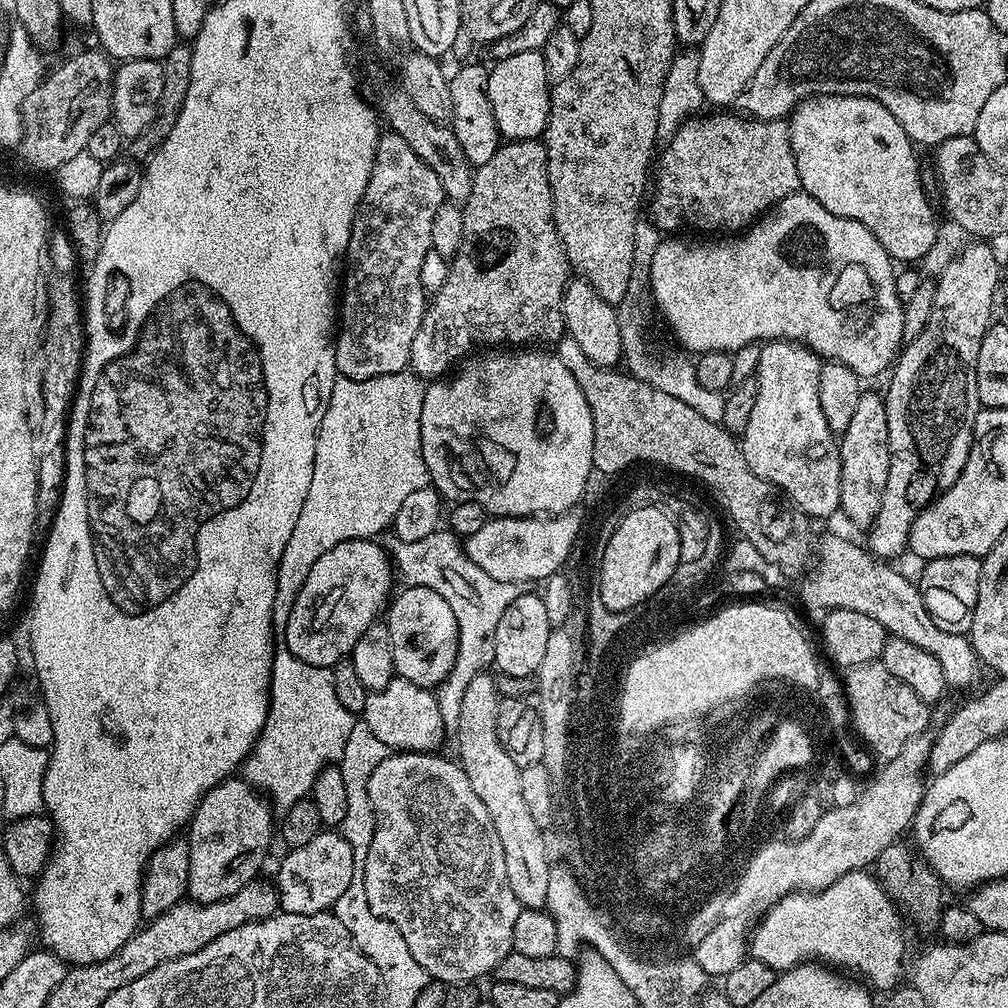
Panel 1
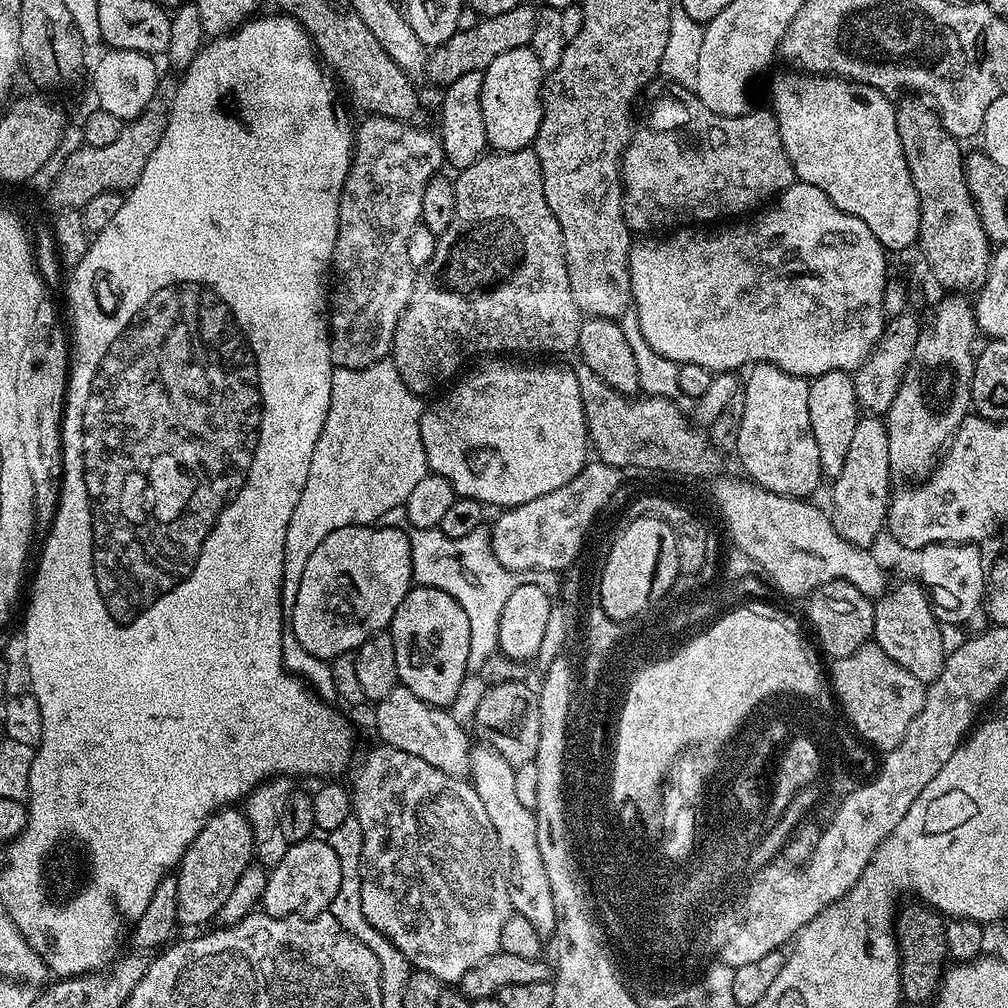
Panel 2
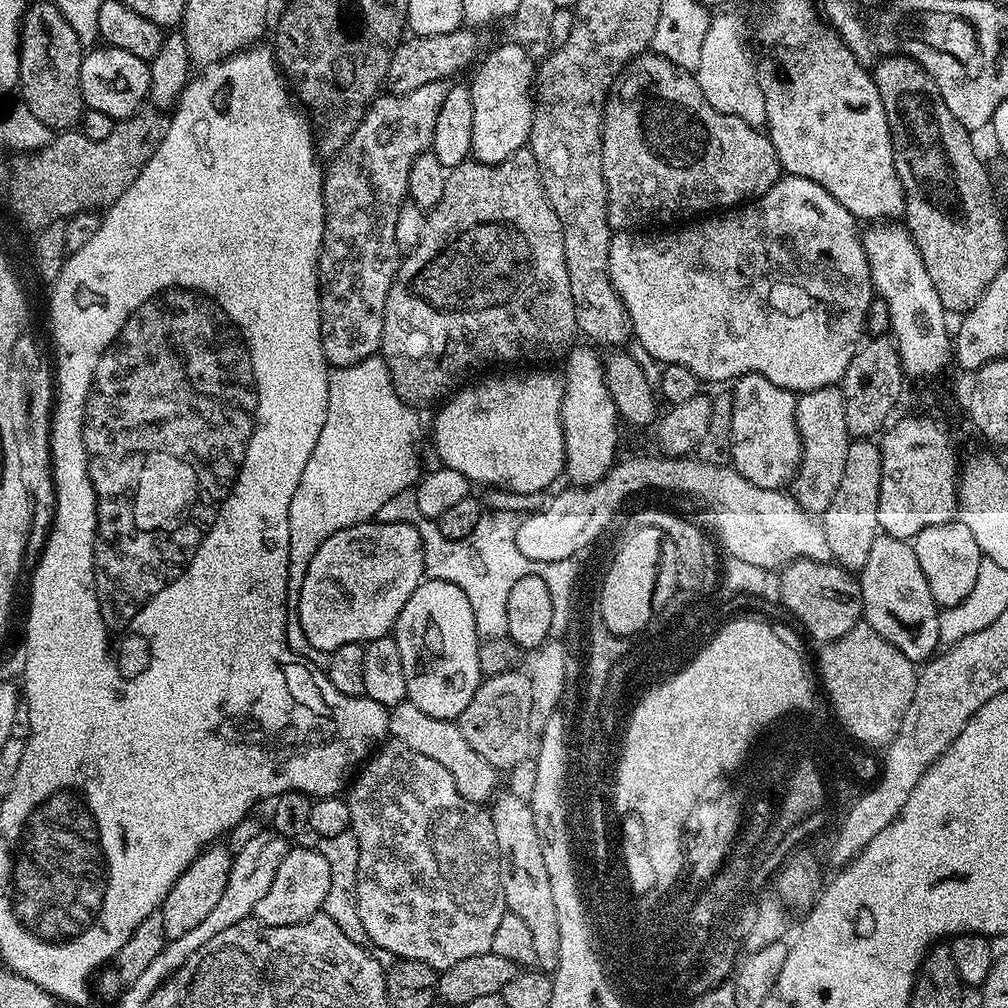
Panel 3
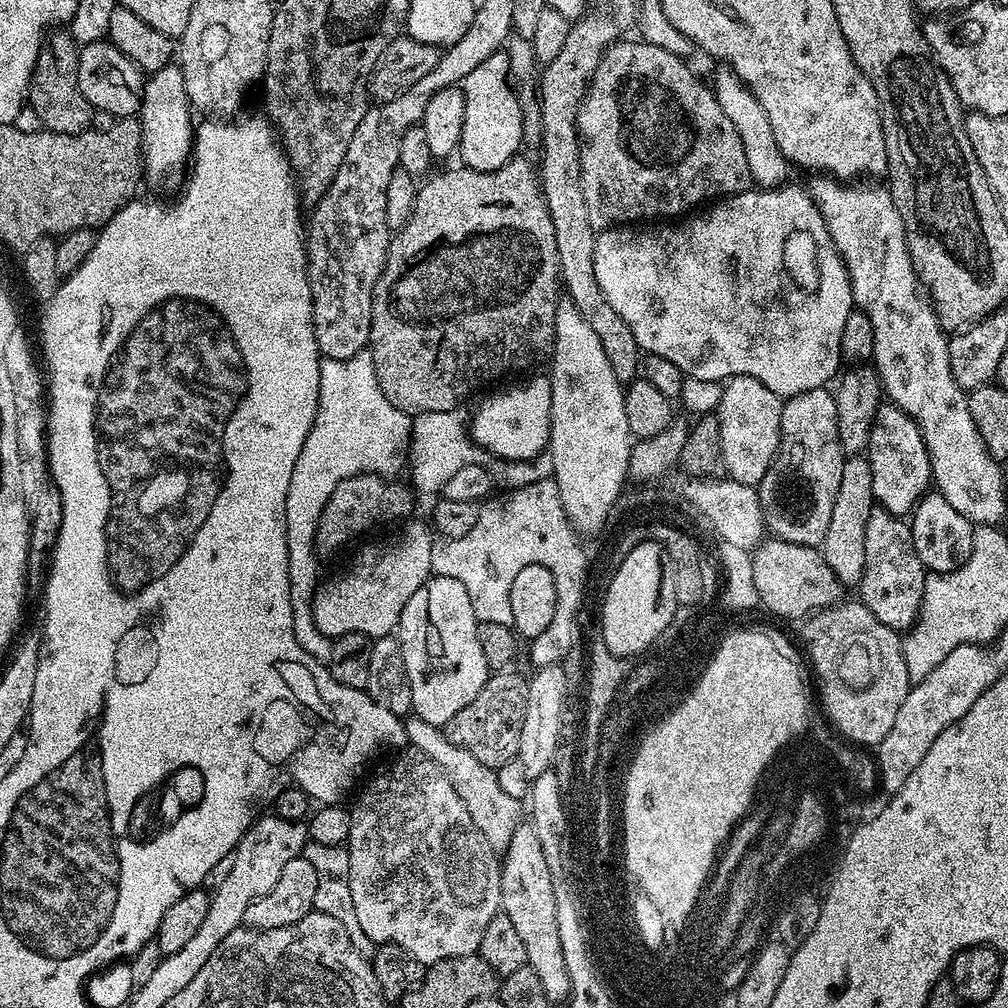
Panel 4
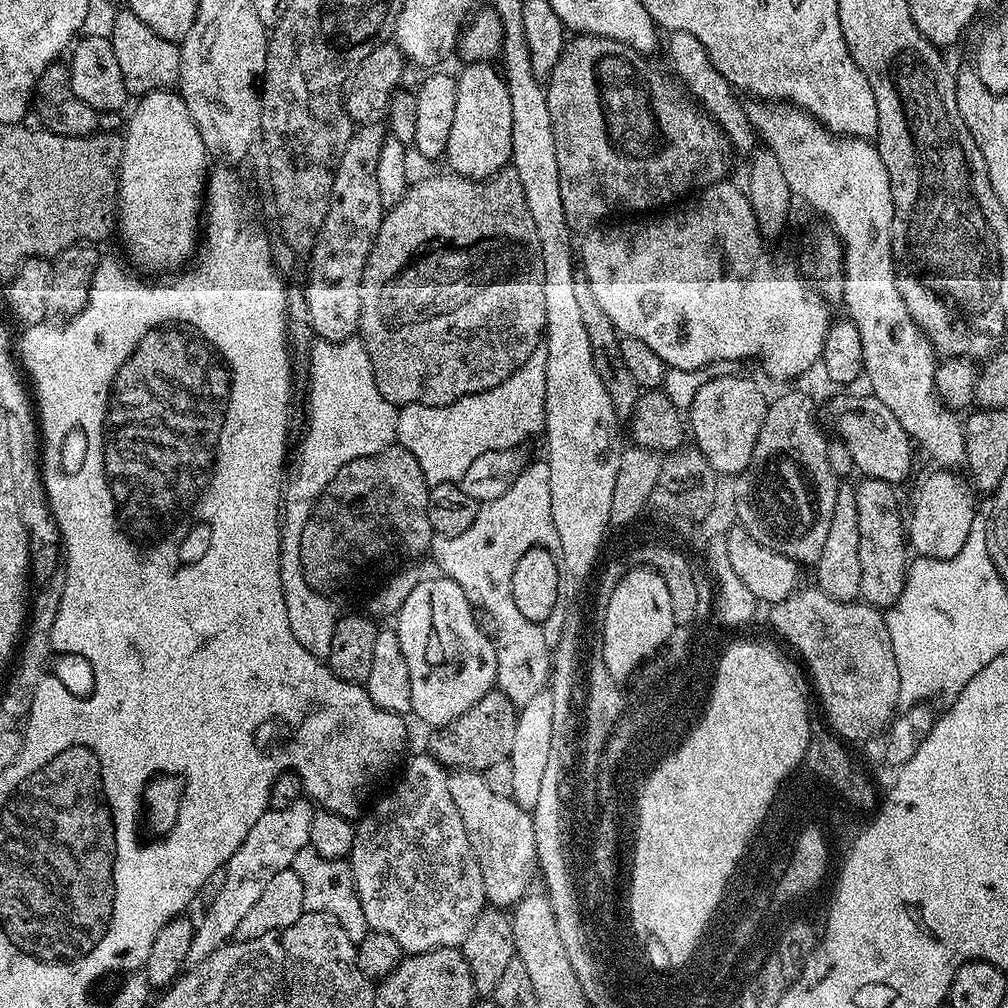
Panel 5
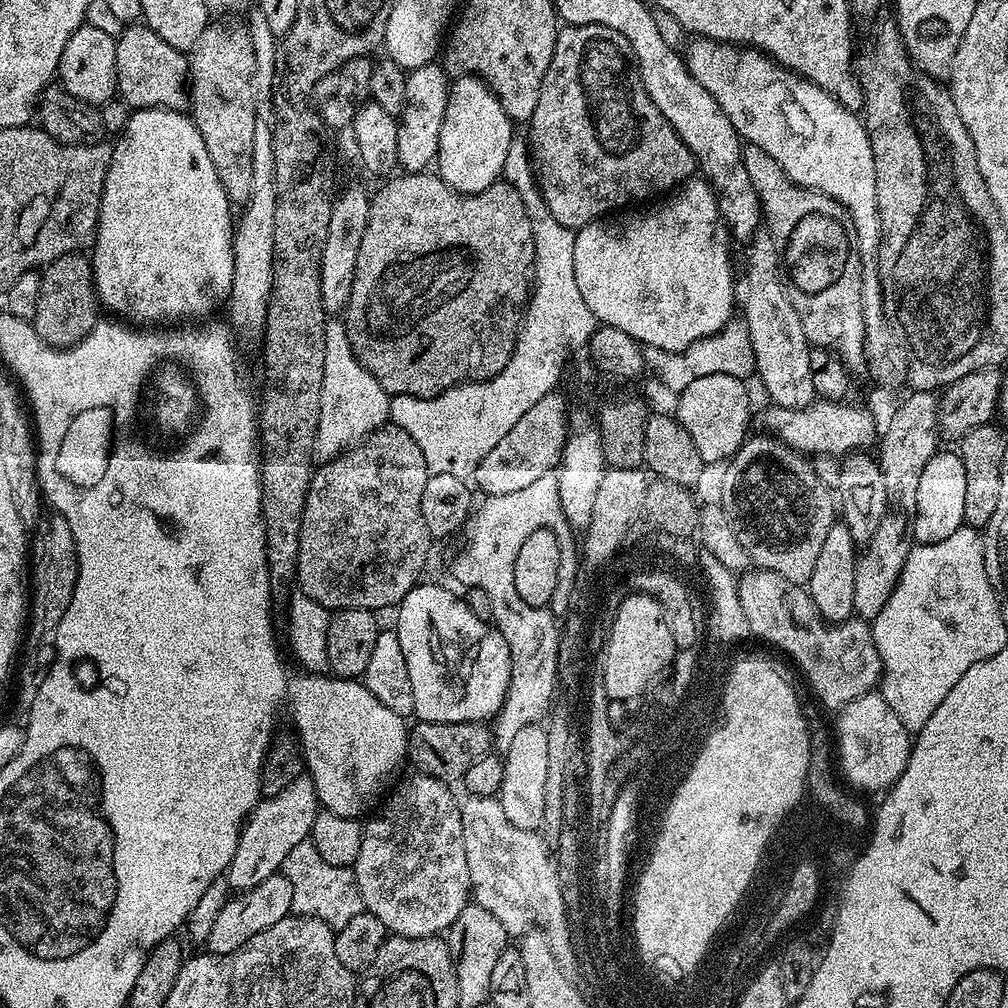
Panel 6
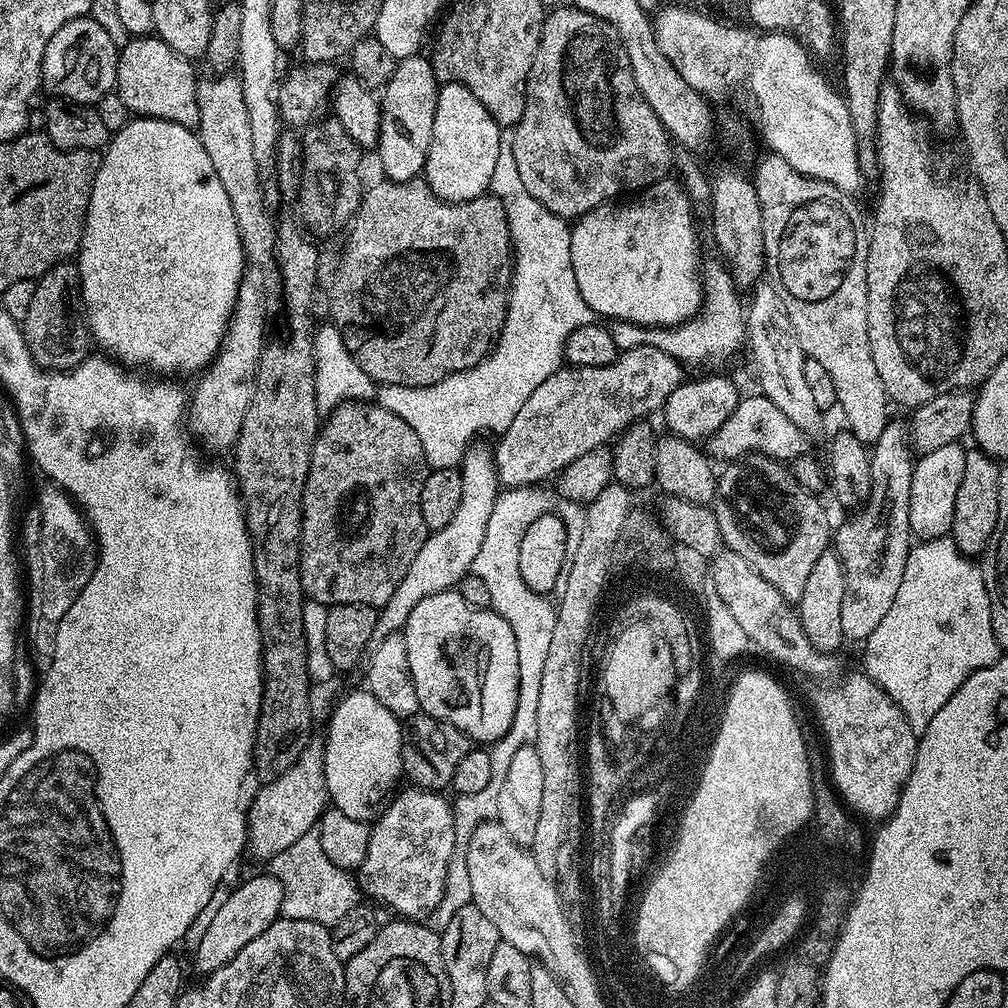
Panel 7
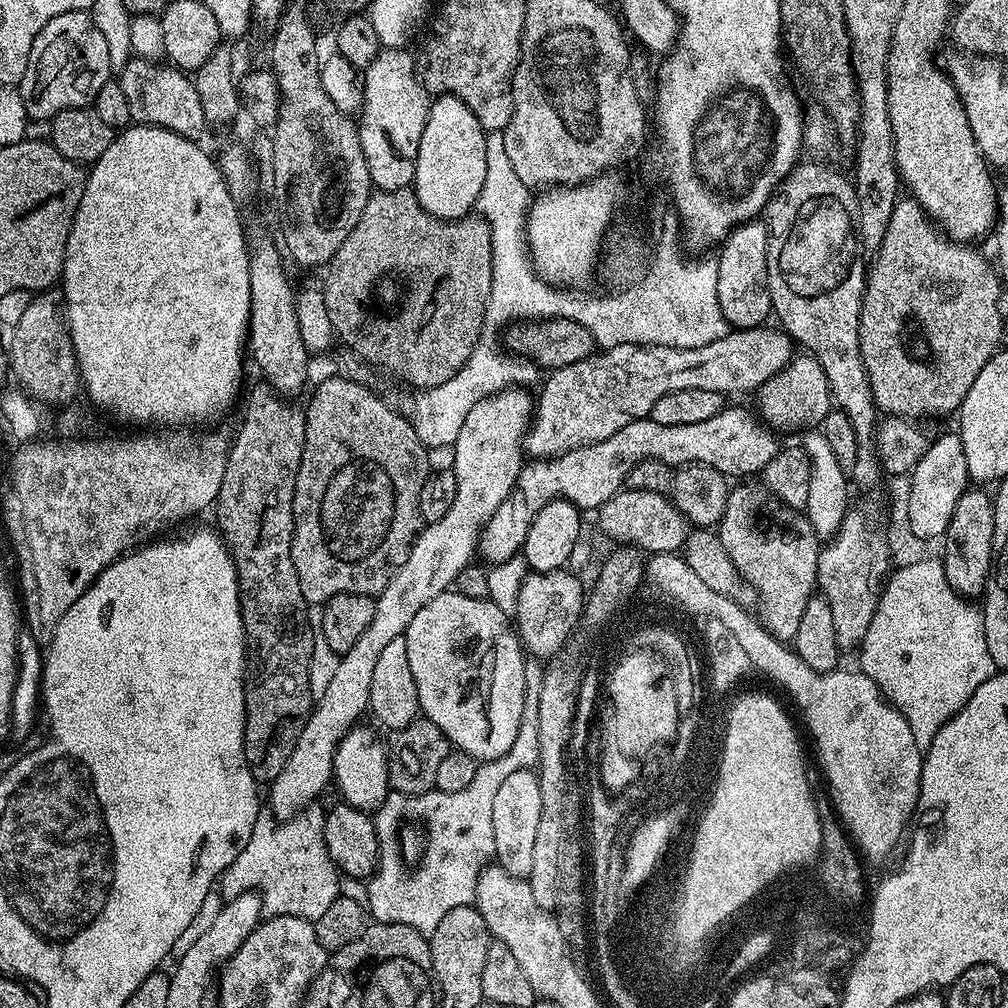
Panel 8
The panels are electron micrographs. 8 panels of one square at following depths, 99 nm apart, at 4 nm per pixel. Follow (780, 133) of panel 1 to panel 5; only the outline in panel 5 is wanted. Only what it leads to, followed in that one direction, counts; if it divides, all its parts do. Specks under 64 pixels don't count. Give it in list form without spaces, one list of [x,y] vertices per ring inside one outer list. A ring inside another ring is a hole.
[[[580,34],[576,41],[569,43],[560,55],[560,61],[554,66],[552,75],[547,77],[546,91],[550,106],[550,122],[554,126],[554,146],[558,150],[558,178],[562,190],[562,210],[566,210],[566,222],[574,230],[592,230],[603,225],[615,212],[632,212],[628,214],[648,214],[651,208],[663,209],[683,201],[689,194],[699,193],[711,184],[719,184],[729,175],[728,163],[734,157],[734,149],[728,142],[724,131],[716,125],[711,116],[705,114],[691,99],[683,100],[676,96],[672,84],[651,64],[649,57],[642,52],[635,52],[630,46],[605,36]]]

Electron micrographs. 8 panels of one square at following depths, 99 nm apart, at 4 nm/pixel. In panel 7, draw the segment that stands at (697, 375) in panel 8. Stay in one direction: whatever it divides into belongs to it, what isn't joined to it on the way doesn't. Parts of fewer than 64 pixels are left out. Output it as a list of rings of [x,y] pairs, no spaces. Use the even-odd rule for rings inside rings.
[[[647,346],[621,351],[616,360],[606,366],[561,367],[559,372],[550,374],[550,378],[546,378],[546,382],[542,382],[542,386],[530,394],[530,398],[526,398],[522,410],[514,414],[514,422],[510,422],[506,431],[499,433],[497,440],[500,441],[494,447],[499,483],[505,489],[543,485],[548,482],[544,480],[551,476],[553,479],[563,468],[570,466],[574,458],[592,452],[595,448],[605,447],[609,443],[608,439],[611,441],[619,437],[631,424],[643,421],[651,412],[659,413],[666,398],[670,398],[670,394],[674,394],[676,387],[685,379],[686,373],[680,368],[683,368],[681,361],[676,357]]]

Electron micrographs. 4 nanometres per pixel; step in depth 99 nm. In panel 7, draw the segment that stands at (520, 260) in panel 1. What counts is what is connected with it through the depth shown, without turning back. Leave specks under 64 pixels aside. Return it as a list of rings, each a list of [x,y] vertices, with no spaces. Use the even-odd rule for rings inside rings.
[[[423,178],[415,180],[407,180],[406,182],[398,182],[397,180],[381,179],[381,184],[376,184],[372,189],[365,191],[360,198],[360,205],[356,211],[356,215],[350,221],[350,227],[347,229],[348,241],[344,244],[344,253],[340,256],[340,261],[336,264],[336,269],[332,272],[332,277],[328,280],[328,308],[332,311],[330,316],[331,323],[336,325],[337,330],[342,334],[342,342],[346,342],[346,350],[350,350],[350,354],[354,358],[354,362],[358,362],[358,366],[362,366],[362,370],[366,370],[366,374],[377,385],[393,384],[394,386],[410,386],[411,388],[425,388],[426,386],[434,386],[438,382],[445,380],[450,374],[458,374],[462,370],[470,370],[478,362],[482,362],[485,356],[492,351],[494,341],[500,335],[500,327],[504,325],[506,318],[506,310],[508,309],[508,292],[512,289],[512,239],[510,238],[510,226],[506,218],[506,210],[502,206],[502,202],[496,196],[485,194],[467,200],[461,204],[448,204],[445,200],[439,200],[437,196],[430,190],[430,186]]]

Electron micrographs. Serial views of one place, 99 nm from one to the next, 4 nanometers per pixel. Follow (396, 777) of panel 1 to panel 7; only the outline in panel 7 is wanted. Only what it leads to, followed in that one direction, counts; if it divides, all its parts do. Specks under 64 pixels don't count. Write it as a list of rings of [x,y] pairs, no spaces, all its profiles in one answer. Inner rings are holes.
[[[408,786],[401,796],[393,795],[371,825],[366,858],[358,869],[359,891],[385,904],[397,917],[411,921],[419,921],[439,908],[448,867],[457,855],[458,833],[452,810],[453,805],[436,790]]]

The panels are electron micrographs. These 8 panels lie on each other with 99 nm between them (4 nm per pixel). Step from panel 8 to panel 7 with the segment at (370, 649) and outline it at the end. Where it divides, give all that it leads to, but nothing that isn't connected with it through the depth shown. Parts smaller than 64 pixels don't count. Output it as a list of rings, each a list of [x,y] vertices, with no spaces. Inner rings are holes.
[[[479,446],[469,448],[459,473],[462,478],[462,499],[453,521],[442,530],[429,533],[424,540],[422,549],[407,570],[406,578],[395,590],[393,598],[384,604],[376,617],[374,634],[371,635],[371,647],[379,645],[382,639],[390,634],[403,631],[414,606],[423,598],[453,589],[471,571],[473,560],[478,556],[479,547],[482,546],[486,524],[490,520],[490,514],[493,513],[494,502],[500,493],[500,483],[496,476],[495,459],[491,451]],[[310,740],[290,770],[277,780],[267,781],[263,786],[257,787],[252,808],[248,812],[247,847],[258,859],[271,861],[272,857],[294,846],[298,838],[302,838],[319,825],[328,803],[324,744],[320,740]]]

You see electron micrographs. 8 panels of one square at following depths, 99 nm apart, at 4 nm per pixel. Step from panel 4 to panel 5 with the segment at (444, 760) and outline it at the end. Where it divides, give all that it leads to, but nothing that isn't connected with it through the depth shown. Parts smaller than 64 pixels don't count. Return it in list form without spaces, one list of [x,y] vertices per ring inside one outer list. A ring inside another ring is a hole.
[[[453,771],[449,775],[448,785],[450,798],[454,798],[458,814],[462,814],[466,838],[470,838],[470,846],[482,870],[482,882],[488,895],[487,903],[500,910],[516,905],[523,896],[528,895],[533,887],[532,879],[537,879],[538,876],[531,811],[519,808],[512,797],[494,794],[488,787],[483,772]]]

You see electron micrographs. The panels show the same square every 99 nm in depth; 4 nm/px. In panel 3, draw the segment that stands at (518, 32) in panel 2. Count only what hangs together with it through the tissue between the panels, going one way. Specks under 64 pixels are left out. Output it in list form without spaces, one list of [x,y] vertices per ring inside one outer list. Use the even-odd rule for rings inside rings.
[[[461,26],[455,28],[450,34],[434,34],[433,36],[412,34],[401,39],[393,51],[392,65],[388,71],[390,84],[392,80],[391,91],[399,94],[418,90],[418,86],[426,86],[428,82],[452,80],[455,72],[460,72],[463,68],[470,67],[471,69],[481,55],[480,40],[476,36],[479,35],[473,29]]]

